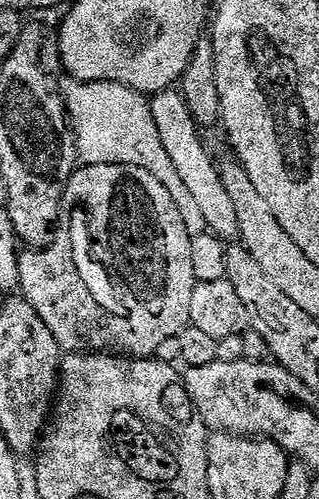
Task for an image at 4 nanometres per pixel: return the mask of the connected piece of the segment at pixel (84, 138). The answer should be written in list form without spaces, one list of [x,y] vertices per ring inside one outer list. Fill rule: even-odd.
[[[67,77],[63,86],[68,103],[71,104],[71,112],[74,112],[75,124],[78,124],[80,148],[87,161],[90,164],[137,166],[141,170],[149,170],[149,174],[153,174],[153,178],[157,178],[161,186],[165,186],[165,190],[173,194],[177,206],[183,211],[189,234],[193,238],[208,235],[205,214],[201,212],[196,199],[189,192],[189,186],[185,186],[184,179],[177,172],[169,150],[165,150],[165,142],[161,142],[150,99],[129,86],[108,80],[85,82]]]

